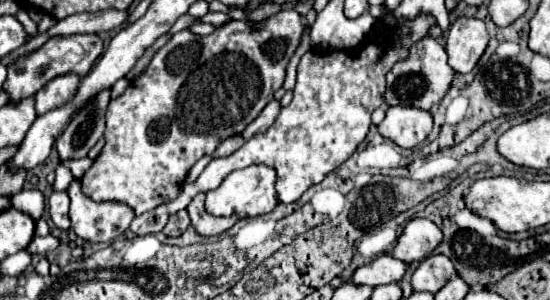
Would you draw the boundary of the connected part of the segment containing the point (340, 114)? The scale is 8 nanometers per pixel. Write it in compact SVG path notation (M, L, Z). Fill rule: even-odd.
M386 16L380 24L384 28L373 35L390 34L390 44L386 36L370 37L359 44L360 52L324 52L324 50L308 50L298 64L298 80L294 86L292 102L282 108L276 122L262 132L260 136L252 136L246 144L226 158L214 158L202 174L192 184L184 184L180 194L160 204L158 208L136 216L130 224L130 230L138 236L160 232L170 214L186 208L190 200L198 192L214 190L222 184L222 180L240 168L250 164L272 164L276 168L276 192L280 202L296 202L304 190L314 184L320 184L326 174L338 168L350 154L358 148L358 144L366 138L370 128L370 112L382 104L386 92L386 74L388 70L402 58L406 58L412 42L428 36L428 28L436 20L432 16L418 16L416 20L396 20Z

